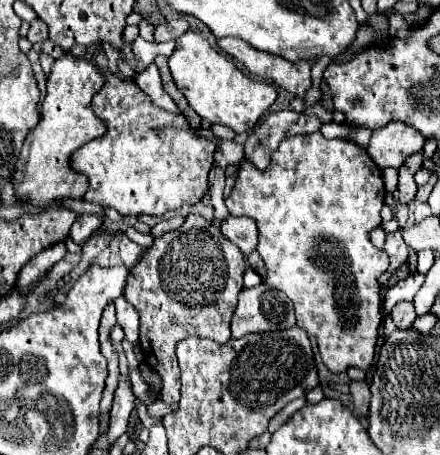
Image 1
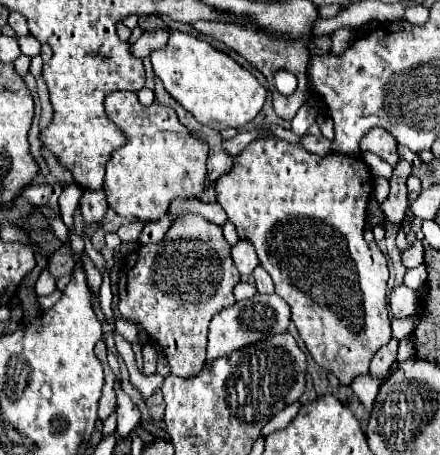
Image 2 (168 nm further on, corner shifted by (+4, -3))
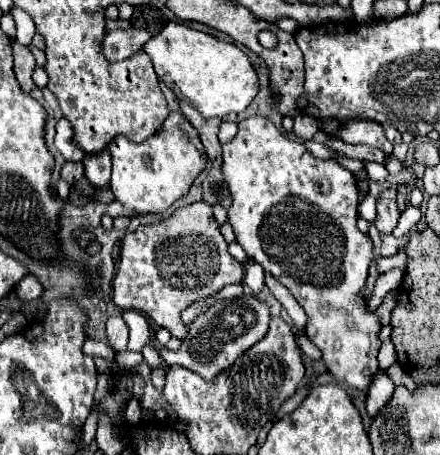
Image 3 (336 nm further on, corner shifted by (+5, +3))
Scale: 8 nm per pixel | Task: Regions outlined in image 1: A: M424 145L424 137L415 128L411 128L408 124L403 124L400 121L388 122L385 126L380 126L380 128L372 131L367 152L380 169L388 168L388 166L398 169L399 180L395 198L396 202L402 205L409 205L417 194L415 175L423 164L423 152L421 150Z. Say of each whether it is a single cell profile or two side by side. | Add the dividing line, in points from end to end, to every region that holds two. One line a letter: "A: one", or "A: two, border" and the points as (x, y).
A: two, border (421, 151), (412, 153), (399, 169)

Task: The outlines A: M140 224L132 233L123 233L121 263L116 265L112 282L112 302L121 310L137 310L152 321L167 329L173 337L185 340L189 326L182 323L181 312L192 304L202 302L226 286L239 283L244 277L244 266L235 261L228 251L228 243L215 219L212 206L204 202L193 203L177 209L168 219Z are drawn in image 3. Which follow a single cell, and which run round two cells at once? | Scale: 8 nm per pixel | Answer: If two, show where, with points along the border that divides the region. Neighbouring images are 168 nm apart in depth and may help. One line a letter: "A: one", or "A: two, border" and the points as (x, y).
A: one

